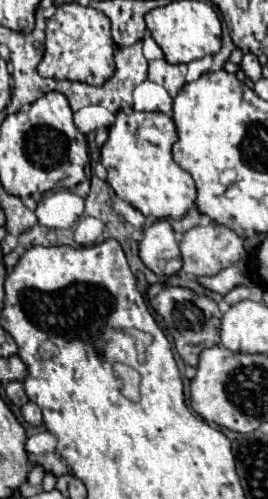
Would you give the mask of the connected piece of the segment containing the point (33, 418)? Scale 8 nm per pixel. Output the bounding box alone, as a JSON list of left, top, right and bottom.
[22,402,44,426]

